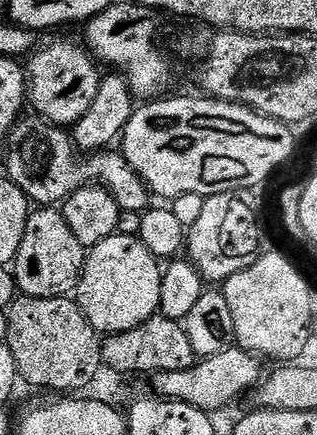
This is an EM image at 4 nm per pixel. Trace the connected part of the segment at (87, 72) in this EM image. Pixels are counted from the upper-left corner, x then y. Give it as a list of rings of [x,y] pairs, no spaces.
[[[68,37],[48,41],[44,46],[41,44],[26,61],[31,108],[33,105],[36,108],[33,110],[52,125],[76,125],[78,119],[82,119],[82,115],[90,111],[90,106],[98,95],[102,76],[101,70],[96,70],[98,62],[79,40],[76,41],[71,41]]]

